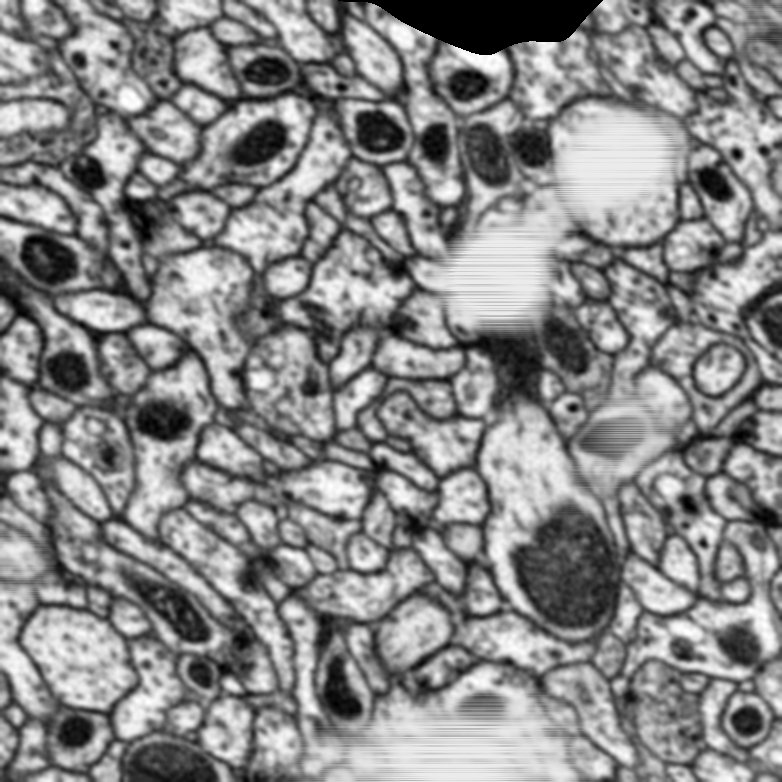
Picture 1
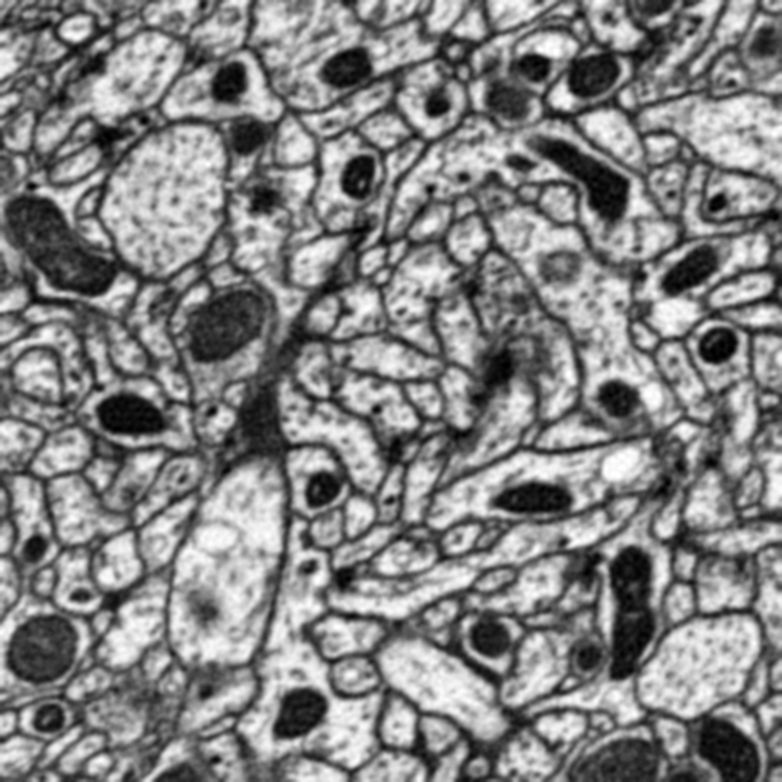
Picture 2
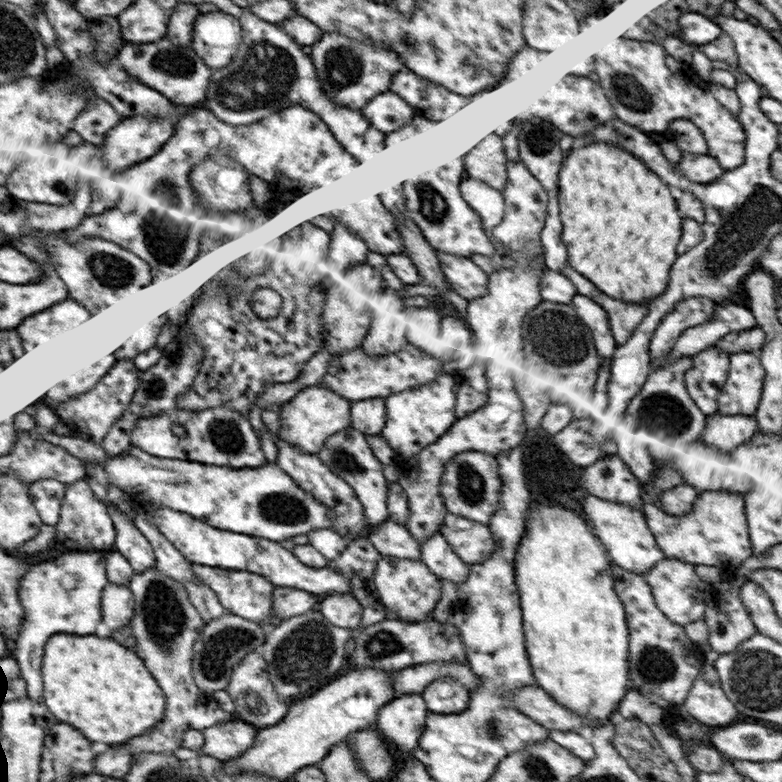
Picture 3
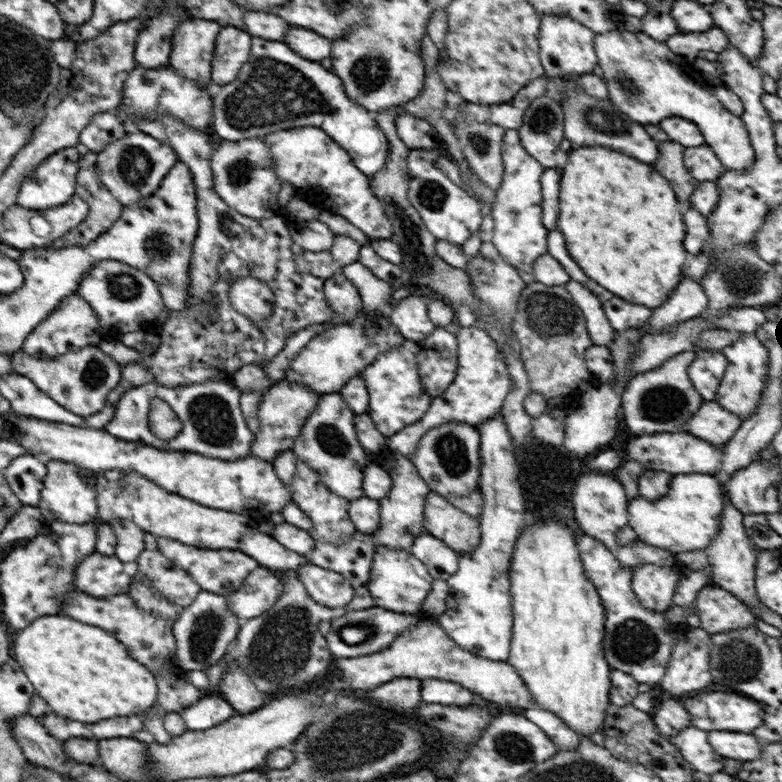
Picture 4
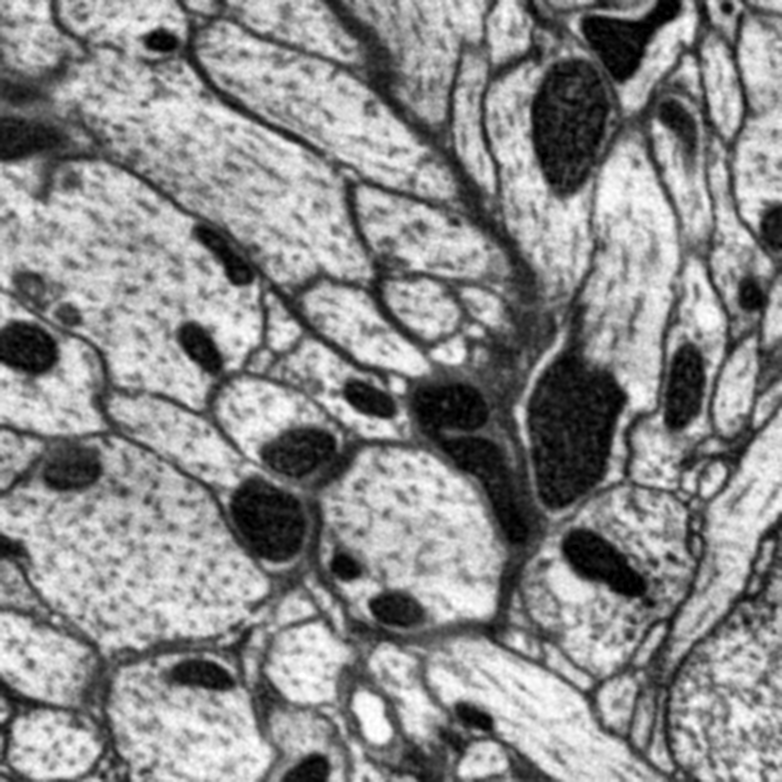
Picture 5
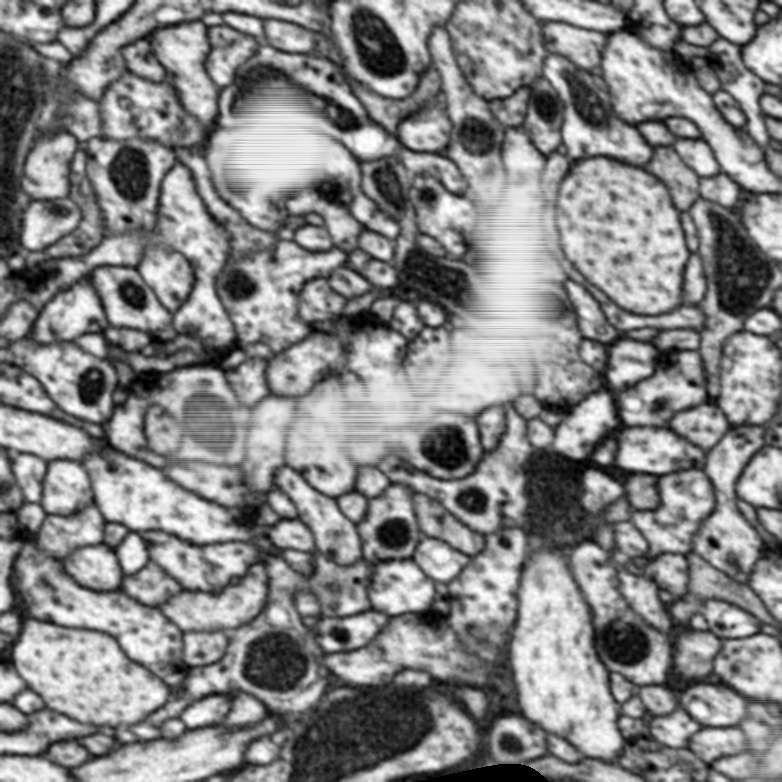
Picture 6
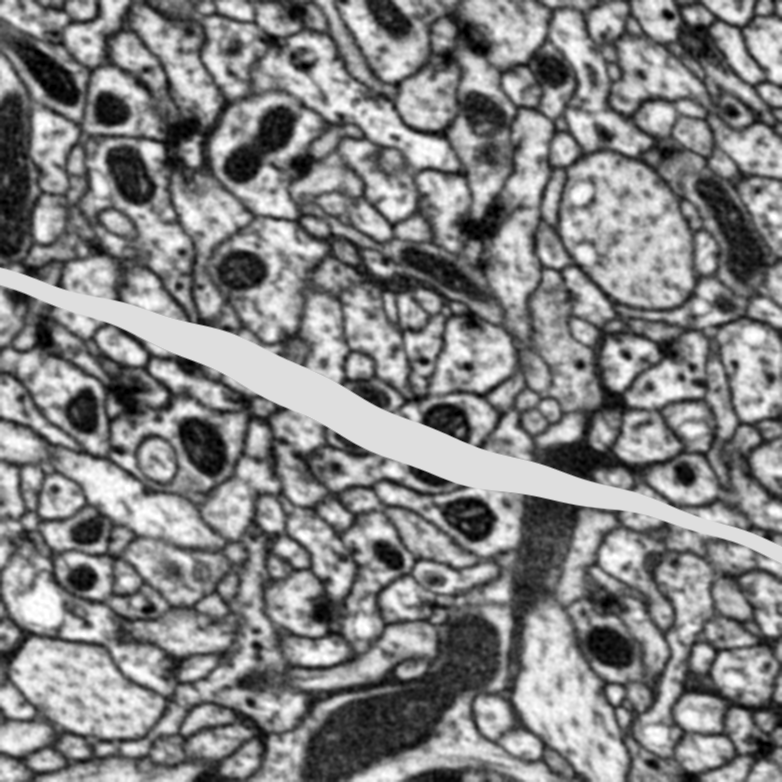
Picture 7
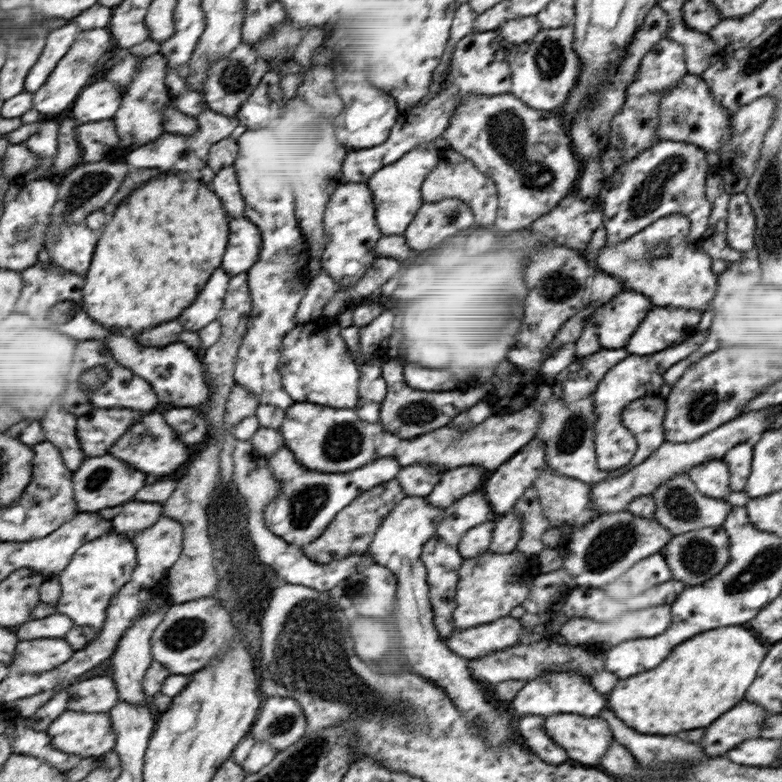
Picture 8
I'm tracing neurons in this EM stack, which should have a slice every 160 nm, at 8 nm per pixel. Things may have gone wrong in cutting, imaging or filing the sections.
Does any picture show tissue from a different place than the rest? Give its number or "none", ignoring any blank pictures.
5

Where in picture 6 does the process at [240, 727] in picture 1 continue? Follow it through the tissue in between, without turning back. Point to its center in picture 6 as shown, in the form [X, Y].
[210, 711]

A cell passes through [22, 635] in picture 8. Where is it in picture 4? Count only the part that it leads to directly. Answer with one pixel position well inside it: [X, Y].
[718, 611]

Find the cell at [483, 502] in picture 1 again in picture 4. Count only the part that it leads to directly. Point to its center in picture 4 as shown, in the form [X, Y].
[453, 468]

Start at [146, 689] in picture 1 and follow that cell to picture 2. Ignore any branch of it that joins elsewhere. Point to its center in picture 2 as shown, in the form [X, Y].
[673, 735]

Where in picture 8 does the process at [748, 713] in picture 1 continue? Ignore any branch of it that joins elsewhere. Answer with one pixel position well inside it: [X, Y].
[95, 696]

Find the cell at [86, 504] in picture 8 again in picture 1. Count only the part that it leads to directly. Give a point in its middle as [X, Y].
[732, 499]

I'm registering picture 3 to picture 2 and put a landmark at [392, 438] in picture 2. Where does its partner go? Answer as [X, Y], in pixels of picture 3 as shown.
[404, 454]

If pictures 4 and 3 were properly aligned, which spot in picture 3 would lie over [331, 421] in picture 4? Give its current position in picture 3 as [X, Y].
[345, 436]

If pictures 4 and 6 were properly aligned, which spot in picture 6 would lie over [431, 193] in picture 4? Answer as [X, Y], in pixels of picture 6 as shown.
[431, 193]

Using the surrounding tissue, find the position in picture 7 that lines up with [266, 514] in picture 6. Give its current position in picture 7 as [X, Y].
[259, 532]

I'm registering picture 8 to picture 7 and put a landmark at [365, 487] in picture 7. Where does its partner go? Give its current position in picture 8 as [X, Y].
[409, 468]

